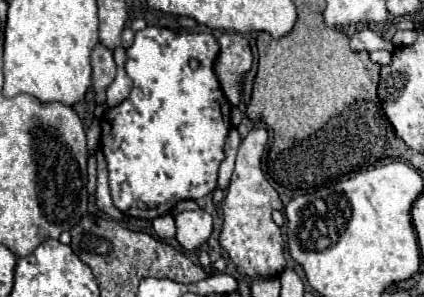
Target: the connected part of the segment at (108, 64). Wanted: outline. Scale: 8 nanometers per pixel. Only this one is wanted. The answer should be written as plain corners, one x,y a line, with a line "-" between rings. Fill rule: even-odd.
99,43
91,53
91,65
93,65
91,91
93,91
93,97
95,97
95,105
103,105
105,103
105,91
111,85
111,81
115,79
113,53

